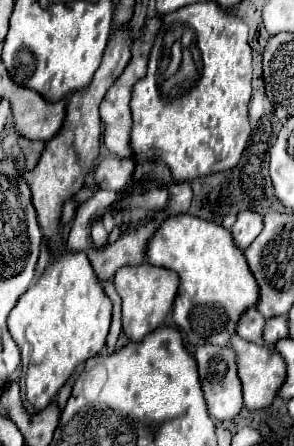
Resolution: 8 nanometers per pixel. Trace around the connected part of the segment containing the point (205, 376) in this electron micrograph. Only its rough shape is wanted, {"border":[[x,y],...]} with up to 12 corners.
{"border":[[193,350],[209,414],[235,418],[243,406],[233,350]]}

